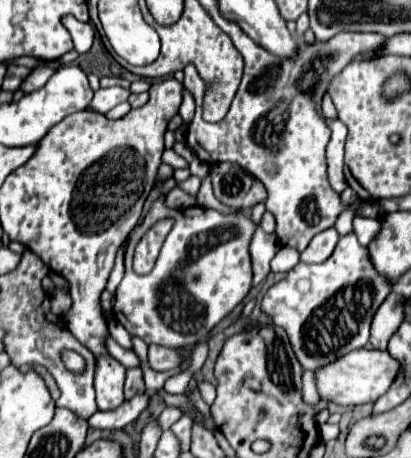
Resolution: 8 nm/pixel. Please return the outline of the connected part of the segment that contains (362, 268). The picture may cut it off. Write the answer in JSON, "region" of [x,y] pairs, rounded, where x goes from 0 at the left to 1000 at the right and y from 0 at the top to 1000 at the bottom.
{"region":[[[847,509],[842,517],[827,517],[808,561],[798,561],[788,574],[725,574],[681,618],[662,622],[637,653],[637,679],[667,697],[667,710],[696,718],[730,797],[764,810],[832,779],[837,771],[895,753],[900,701],[949,635],[954,622],[934,605],[920,605],[920,596],[910,596],[910,579],[900,579],[900,561],[891,561],[891,539],[871,531],[861,509]]]}

